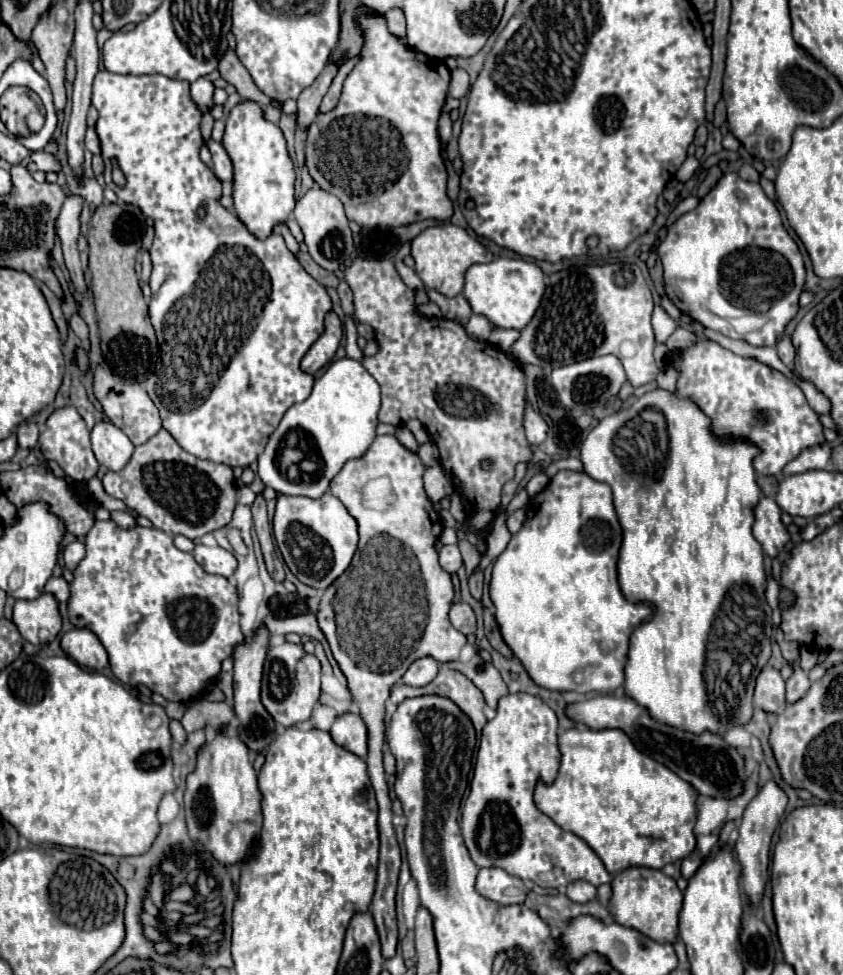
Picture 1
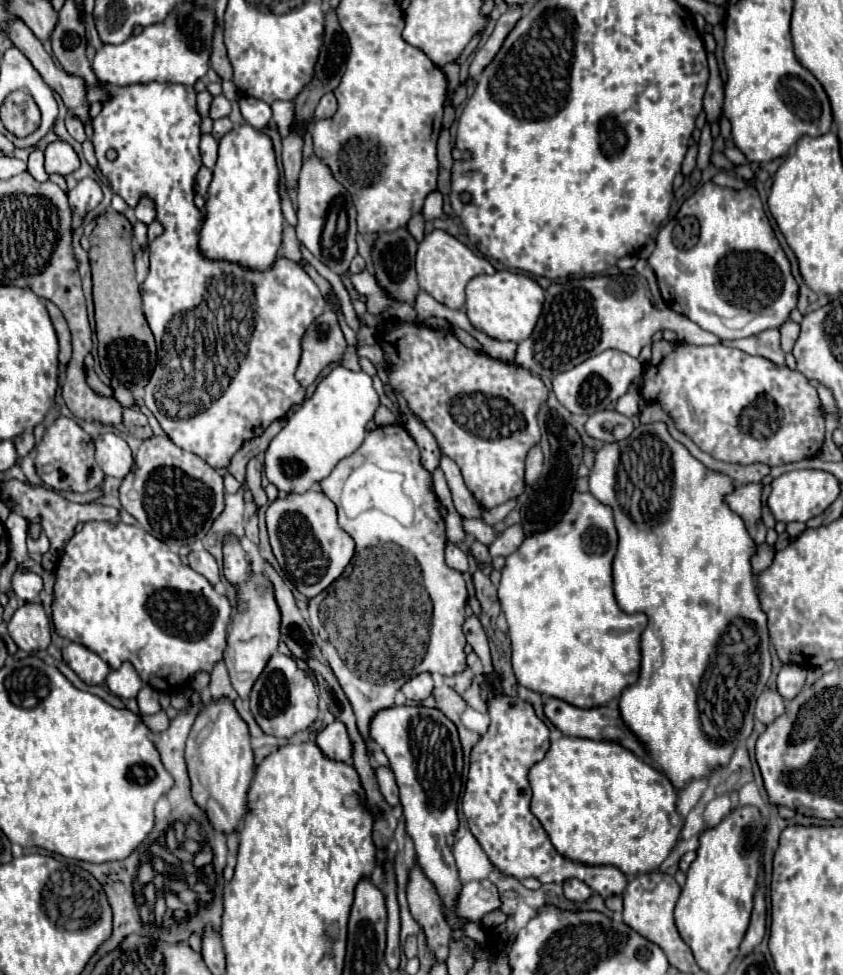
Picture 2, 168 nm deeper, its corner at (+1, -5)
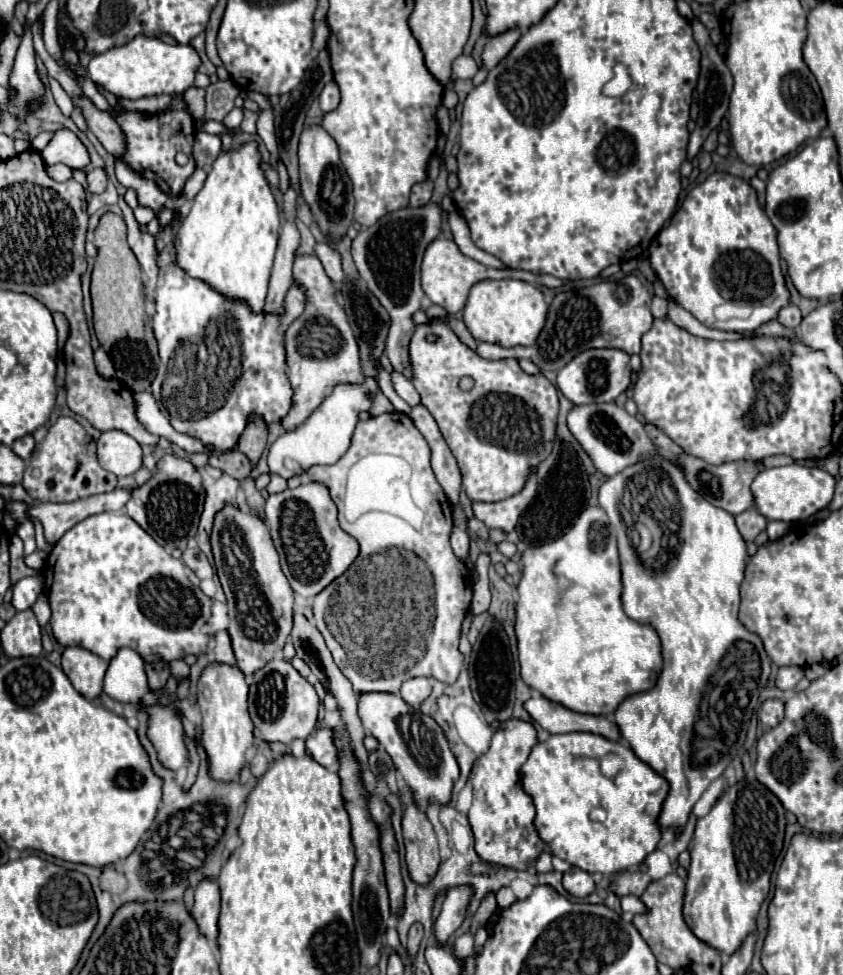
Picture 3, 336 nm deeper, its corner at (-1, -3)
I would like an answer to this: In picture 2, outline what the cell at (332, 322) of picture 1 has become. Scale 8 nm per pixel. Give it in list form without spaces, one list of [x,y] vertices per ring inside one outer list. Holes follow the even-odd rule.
[[[326,309],[306,331],[302,339],[302,359],[296,369],[296,379],[308,387],[330,363],[340,361],[346,349],[346,339],[334,311]]]

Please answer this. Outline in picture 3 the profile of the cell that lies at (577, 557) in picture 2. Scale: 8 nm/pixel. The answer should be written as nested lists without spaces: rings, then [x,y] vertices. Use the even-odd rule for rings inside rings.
[[[586,507],[582,515],[578,517],[576,525],[556,539],[554,543],[546,543],[538,549],[526,549],[522,553],[522,579],[518,583],[518,603],[516,603],[516,637],[518,637],[518,659],[520,659],[520,675],[524,683],[538,693],[542,693],[546,699],[564,705],[570,711],[586,713],[586,715],[610,715],[616,711],[616,707],[630,695],[650,691],[656,685],[656,679],[662,671],[662,655],[660,655],[660,639],[656,631],[650,625],[642,625],[626,617],[622,609],[622,579],[620,579],[620,561],[618,561],[618,549],[616,549],[616,531],[610,525],[606,513],[600,507]]]

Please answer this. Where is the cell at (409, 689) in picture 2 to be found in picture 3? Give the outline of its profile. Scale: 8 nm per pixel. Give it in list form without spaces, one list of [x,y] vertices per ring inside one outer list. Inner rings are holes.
[[[414,677],[410,681],[406,681],[402,687],[400,687],[400,695],[402,699],[412,707],[412,709],[420,709],[422,701],[432,693],[432,685],[430,685],[430,679],[428,677]]]

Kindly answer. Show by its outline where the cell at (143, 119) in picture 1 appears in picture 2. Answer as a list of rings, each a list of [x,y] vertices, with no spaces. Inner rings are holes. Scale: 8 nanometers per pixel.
[[[98,81],[98,87],[102,87],[106,91],[106,95],[108,95],[108,99],[102,101],[102,111],[92,121],[94,135],[90,139],[92,145],[94,145],[96,157],[98,157],[100,173],[110,181],[112,191],[116,195],[120,195],[126,201],[128,207],[136,207],[142,197],[152,199],[154,205],[156,205],[156,221],[164,227],[164,233],[150,243],[150,273],[148,273],[148,279],[144,281],[144,291],[142,291],[144,315],[146,315],[148,325],[150,325],[150,329],[152,329],[152,333],[156,337],[156,343],[158,343],[158,367],[154,367],[154,375],[150,377],[150,381],[146,385],[144,403],[152,411],[152,415],[158,419],[158,423],[164,429],[164,433],[178,447],[198,455],[202,461],[206,461],[214,469],[228,467],[232,457],[236,455],[236,451],[246,441],[250,441],[252,437],[258,437],[272,421],[282,419],[294,405],[300,405],[306,399],[306,389],[294,379],[294,371],[296,371],[300,355],[302,355],[302,337],[304,337],[306,329],[312,325],[312,321],[324,313],[326,299],[322,297],[322,293],[316,287],[316,283],[302,269],[302,265],[286,259],[284,255],[278,255],[270,269],[256,271],[256,269],[242,267],[238,263],[208,259],[200,251],[200,227],[204,225],[204,215],[194,205],[194,195],[196,195],[194,181],[196,181],[198,169],[202,167],[202,159],[200,159],[200,151],[198,151],[198,143],[200,143],[200,113],[196,109],[196,91],[192,87],[178,85],[178,83],[158,83],[158,81],[136,83],[136,85],[126,85],[126,87],[118,87],[118,85],[110,85],[110,83]],[[108,149],[114,149],[118,153],[118,157],[114,161],[106,159],[106,151]]]

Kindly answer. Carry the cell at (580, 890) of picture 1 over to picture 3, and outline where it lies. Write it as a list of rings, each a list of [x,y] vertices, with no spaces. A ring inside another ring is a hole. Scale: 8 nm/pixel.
[[[572,867],[564,873],[564,889],[574,895],[574,897],[586,897],[594,891],[594,879],[590,873],[578,869],[578,867]]]

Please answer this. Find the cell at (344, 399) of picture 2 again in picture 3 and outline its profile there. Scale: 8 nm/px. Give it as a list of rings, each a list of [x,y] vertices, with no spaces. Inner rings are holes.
[[[366,377],[366,381],[362,385],[350,385],[350,383],[342,383],[336,385],[336,389],[332,391],[330,397],[326,397],[320,407],[294,431],[290,433],[282,433],[270,447],[268,453],[268,467],[270,473],[276,473],[284,479],[290,479],[292,475],[304,473],[308,467],[312,465],[332,465],[336,463],[350,445],[354,427],[358,423],[358,413],[360,411],[368,411],[372,401],[368,399],[368,393],[376,393],[378,385],[372,377]]]

